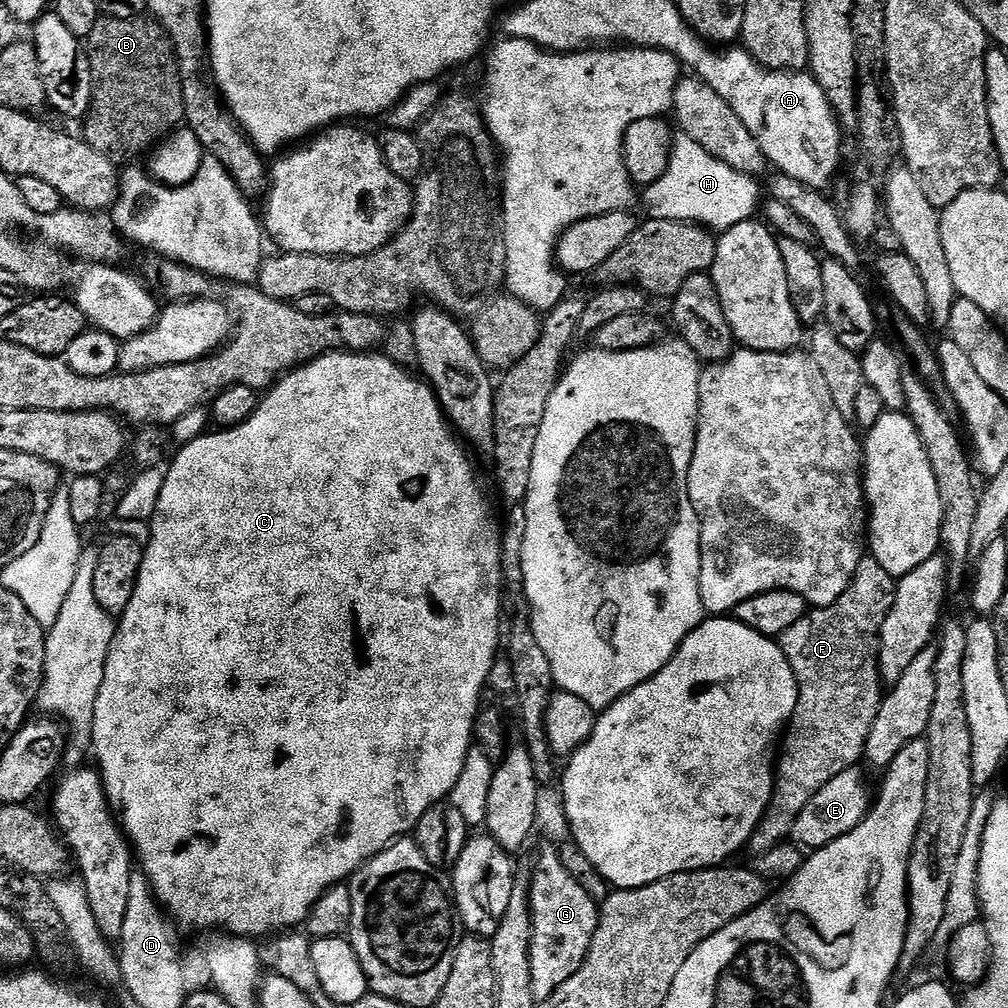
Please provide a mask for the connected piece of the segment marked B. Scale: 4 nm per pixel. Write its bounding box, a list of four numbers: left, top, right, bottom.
[82,14,185,162]

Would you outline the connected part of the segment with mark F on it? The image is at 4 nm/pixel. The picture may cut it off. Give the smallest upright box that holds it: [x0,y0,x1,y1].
[749,554,897,853]

